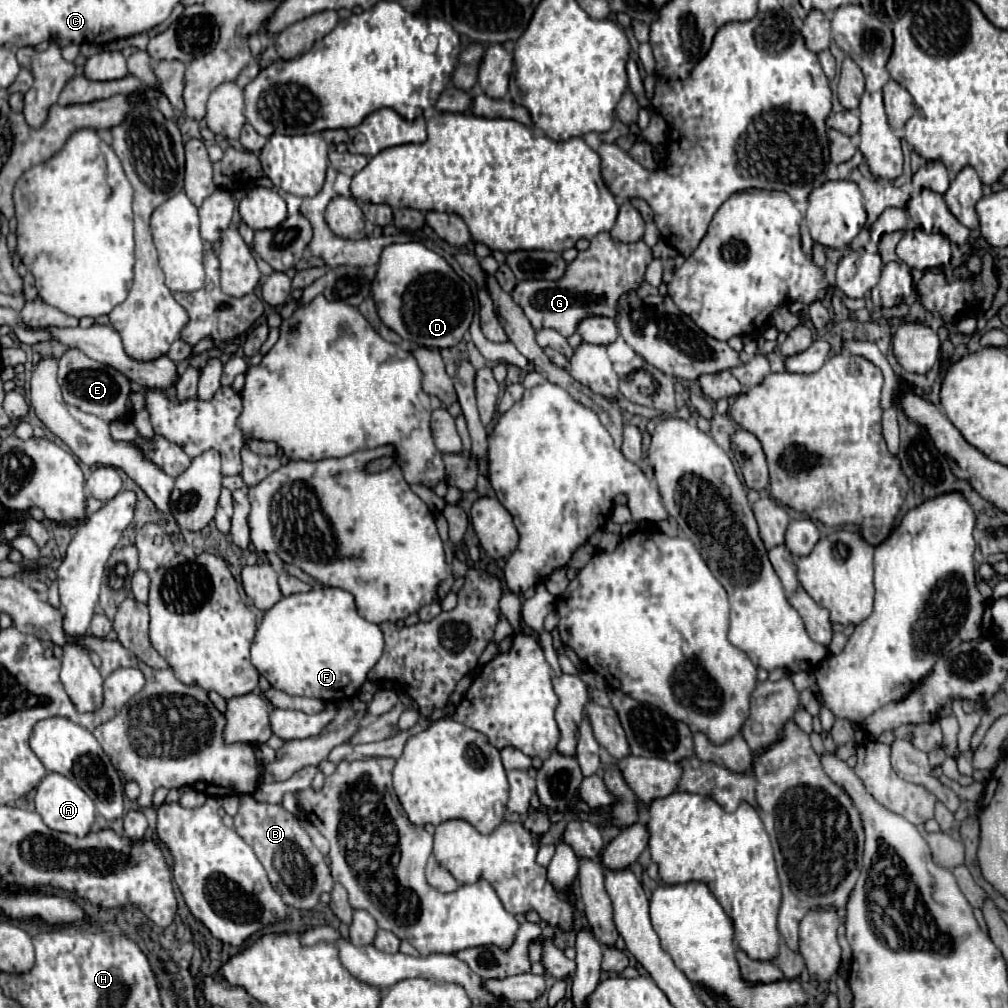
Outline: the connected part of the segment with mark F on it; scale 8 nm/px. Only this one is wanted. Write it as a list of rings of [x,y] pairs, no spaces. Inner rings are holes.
[[[315,586],[309,592],[283,596],[275,606],[265,610],[251,644],[251,662],[267,682],[293,696],[319,698],[323,702],[341,702],[353,698],[367,678],[367,672],[383,654],[383,634],[377,624],[361,618],[355,610],[353,596],[341,588]]]

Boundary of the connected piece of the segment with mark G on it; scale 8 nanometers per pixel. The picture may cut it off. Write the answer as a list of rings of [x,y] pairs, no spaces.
[[[601,232],[591,240],[591,246],[585,252],[577,254],[577,258],[569,264],[569,274],[565,274],[561,282],[523,280],[517,282],[511,296],[523,308],[535,330],[553,328],[563,336],[571,336],[577,328],[577,322],[585,316],[613,318],[617,314],[619,296],[643,282],[643,274],[649,262],[651,248],[643,240],[623,244],[613,240],[609,232]]]

